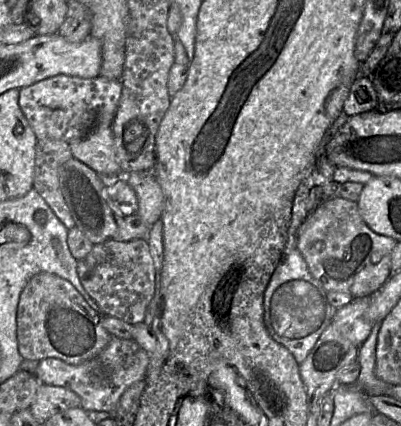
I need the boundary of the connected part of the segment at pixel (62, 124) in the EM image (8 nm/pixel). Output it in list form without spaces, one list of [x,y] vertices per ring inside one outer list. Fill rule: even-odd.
[[[59,74],[20,88],[19,105],[38,139],[71,141],[87,134],[99,118],[112,122],[121,92],[121,80]]]

